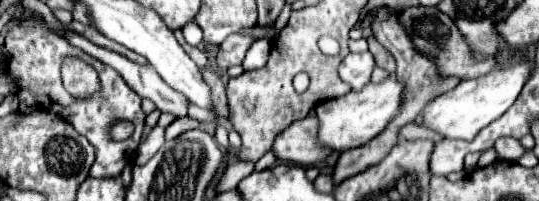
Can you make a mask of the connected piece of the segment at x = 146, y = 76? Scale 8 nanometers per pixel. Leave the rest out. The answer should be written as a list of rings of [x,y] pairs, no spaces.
[[[64,30],[64,32],[62,32],[62,38],[66,38],[72,46],[84,50],[84,52],[90,54],[92,58],[100,60],[102,64],[114,68],[114,70],[124,78],[124,82],[126,82],[140,98],[152,100],[158,110],[170,112],[170,114],[174,114],[174,116],[186,116],[186,114],[188,114],[188,98],[186,98],[184,94],[172,90],[164,80],[160,80],[160,76],[156,76],[156,70],[154,70],[152,66],[148,66],[148,64],[136,64],[136,62],[128,60],[126,56],[122,56],[122,54],[118,54],[118,52],[112,52],[112,50],[108,50],[108,48],[102,48],[102,46],[98,46],[98,44],[94,44],[94,42],[90,42],[90,40],[86,40],[84,36],[80,36],[80,34],[72,32],[72,30]]]

